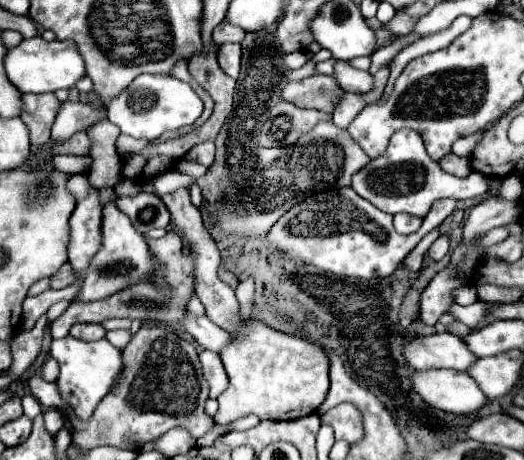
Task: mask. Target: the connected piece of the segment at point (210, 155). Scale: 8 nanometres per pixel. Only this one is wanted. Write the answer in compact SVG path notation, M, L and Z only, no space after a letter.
M211 140L199 142L195 148L191 148L187 152L187 158L197 160L197 162L201 162L201 164L205 164L209 168L213 164L213 158L215 158L215 144Z

